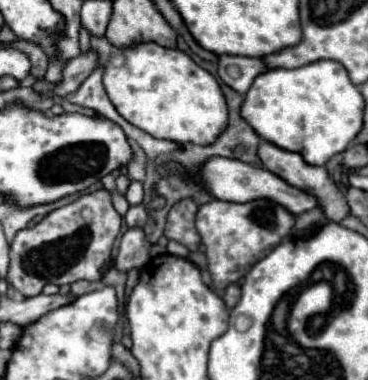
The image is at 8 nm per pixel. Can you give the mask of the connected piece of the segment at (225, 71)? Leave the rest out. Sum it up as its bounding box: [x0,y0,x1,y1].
[219,55,265,93]

